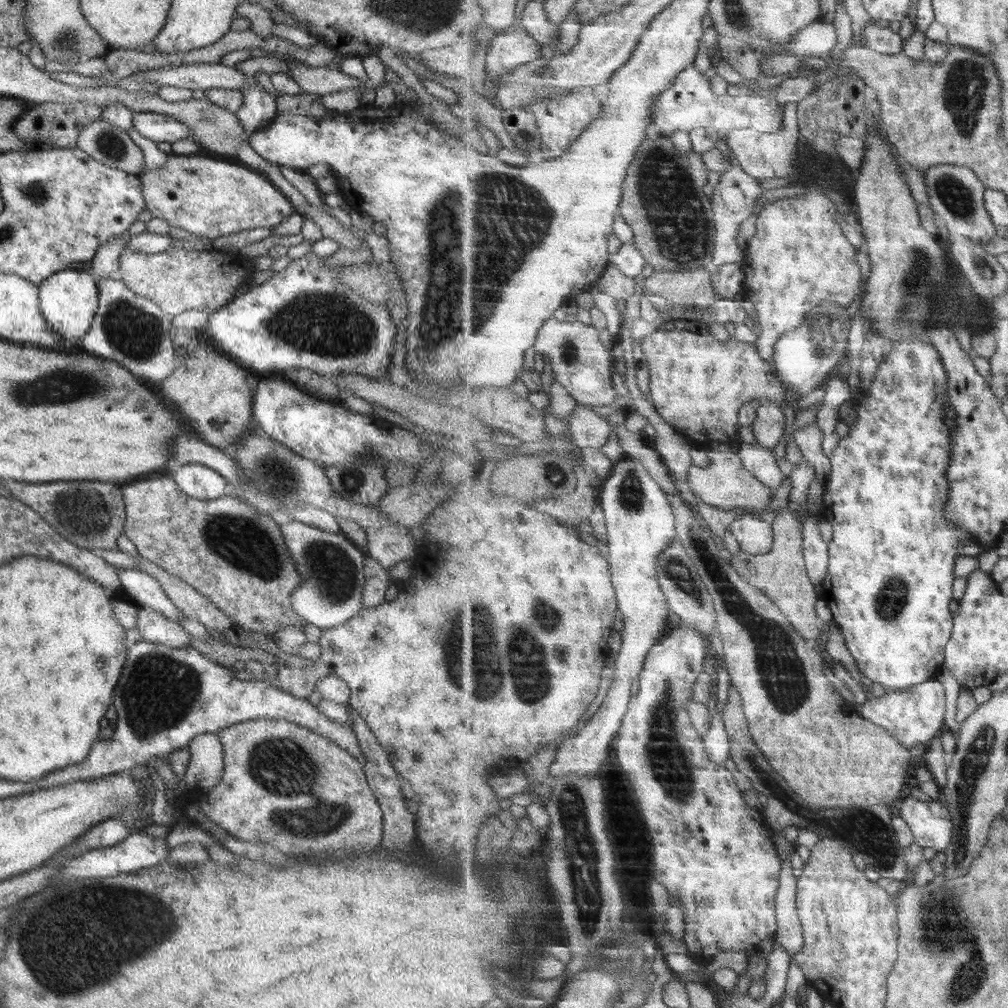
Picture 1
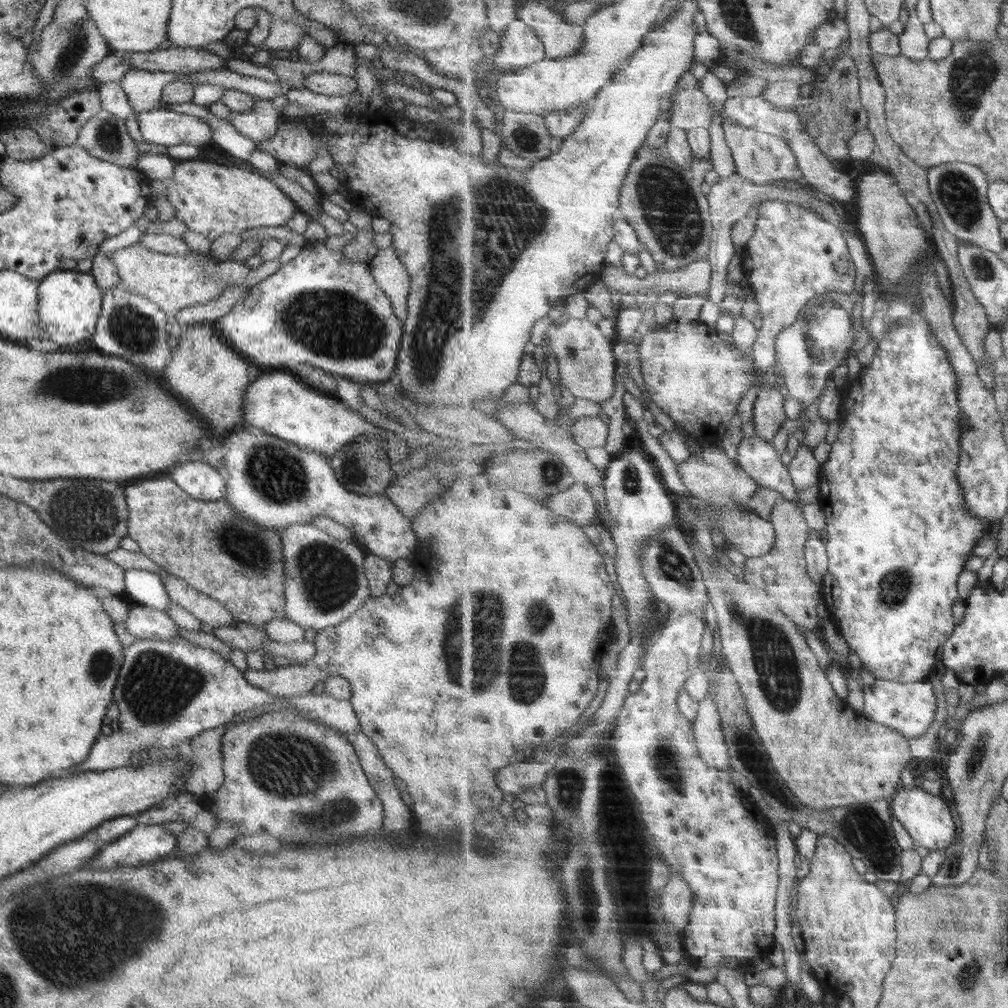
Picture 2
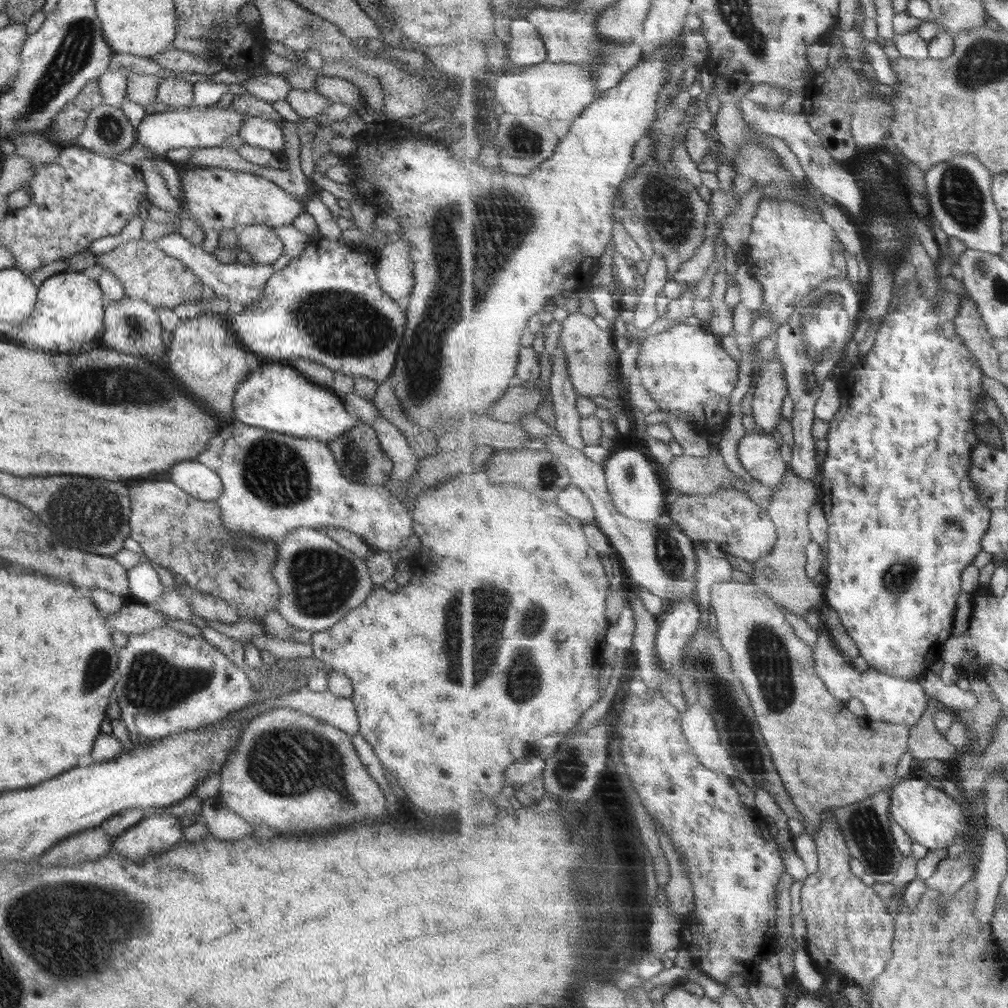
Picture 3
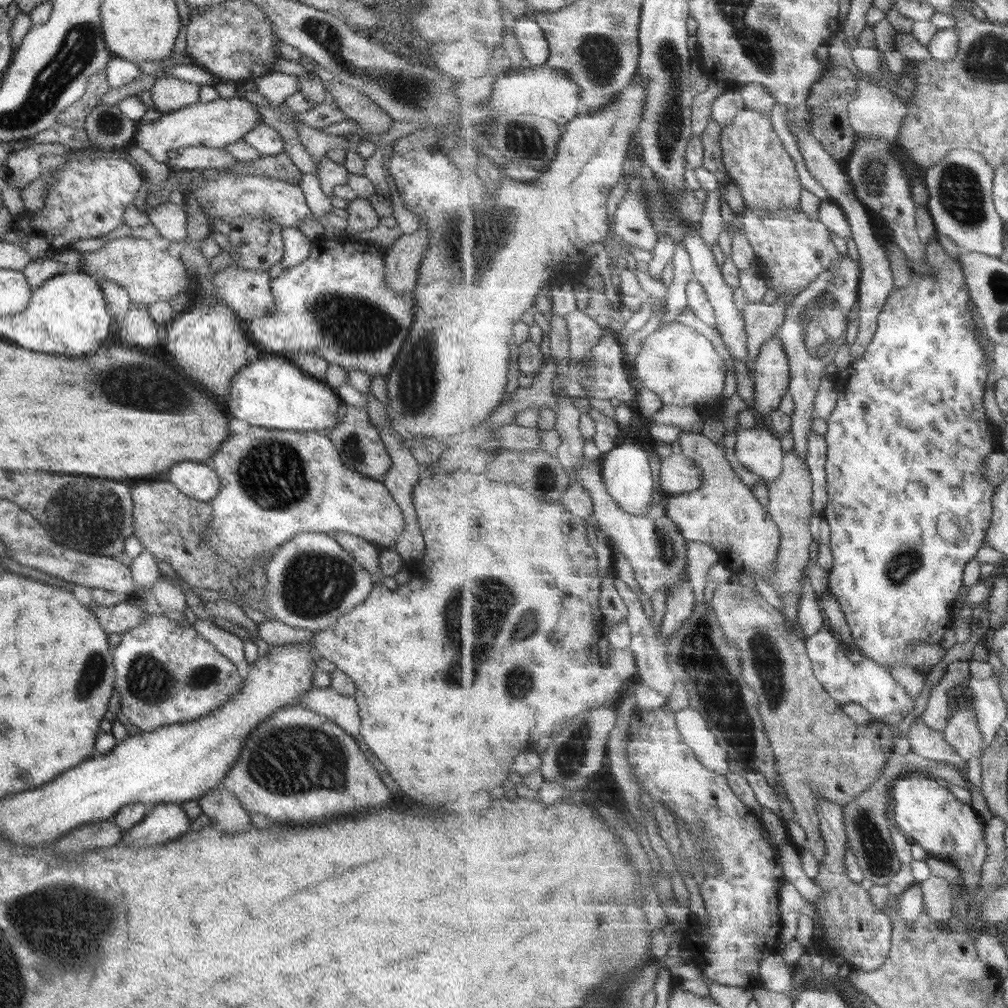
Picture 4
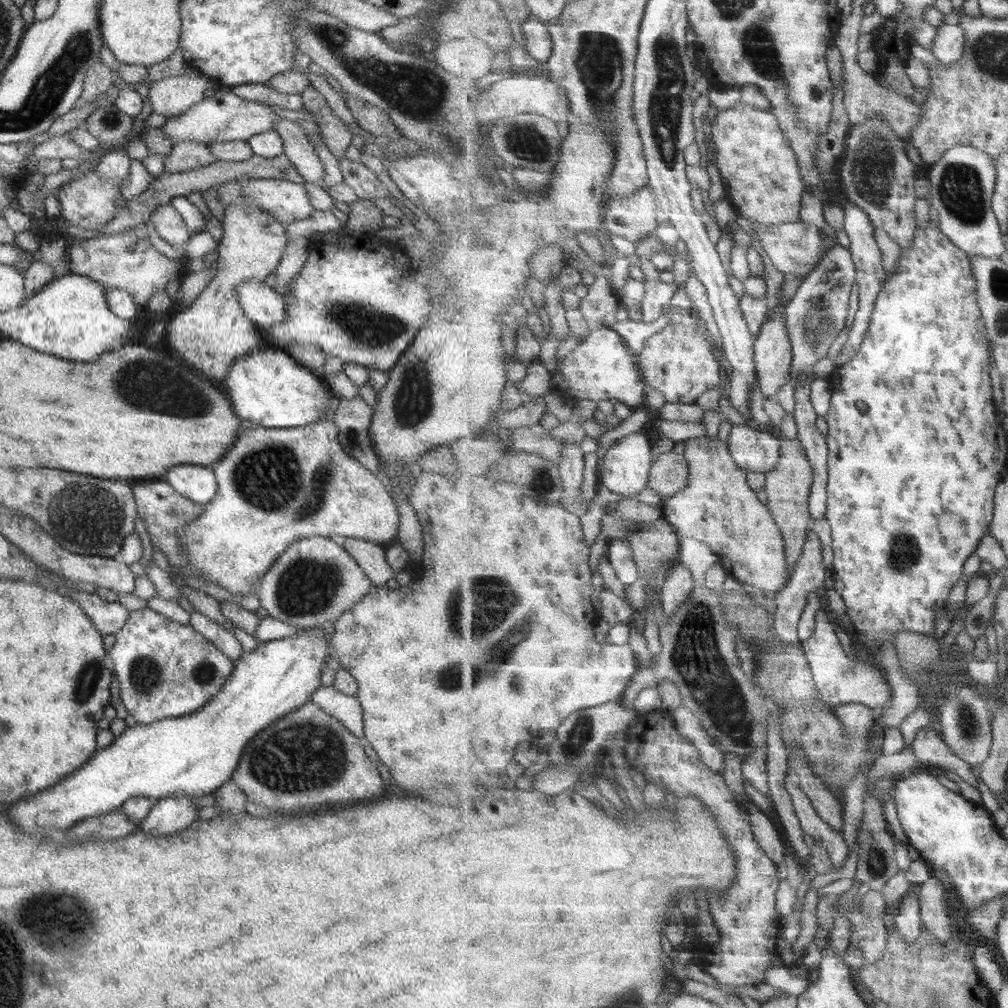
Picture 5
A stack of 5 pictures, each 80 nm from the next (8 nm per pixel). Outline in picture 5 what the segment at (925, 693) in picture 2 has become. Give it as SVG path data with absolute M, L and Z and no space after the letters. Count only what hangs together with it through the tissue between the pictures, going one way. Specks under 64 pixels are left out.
M824 607L823 610L817 612L816 629L813 636L801 642L820 694L818 698L820 705L830 706L834 710L841 704L859 702L871 707L875 712L884 711L889 707L891 698L893 698L891 686L879 672L879 666L873 666L873 663L865 661L851 660L845 654L841 649L841 642L837 638L837 632L833 628L834 622L831 621L829 613Z

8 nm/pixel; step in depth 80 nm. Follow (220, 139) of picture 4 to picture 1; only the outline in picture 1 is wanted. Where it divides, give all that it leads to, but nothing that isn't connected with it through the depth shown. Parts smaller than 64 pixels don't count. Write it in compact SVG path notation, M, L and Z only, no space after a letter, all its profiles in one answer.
M137 112L132 115L132 127L137 134L151 142L171 144L182 138L191 139L190 130L172 116L156 112Z

